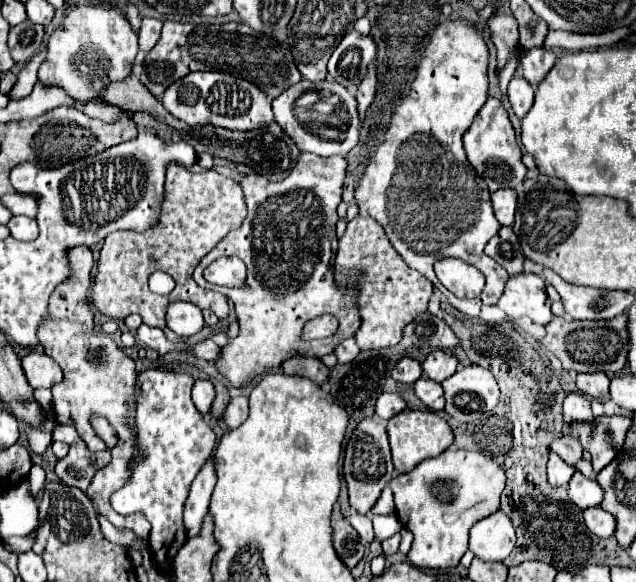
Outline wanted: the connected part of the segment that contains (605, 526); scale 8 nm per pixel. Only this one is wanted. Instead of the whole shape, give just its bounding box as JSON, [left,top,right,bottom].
[584,507,616,537]

